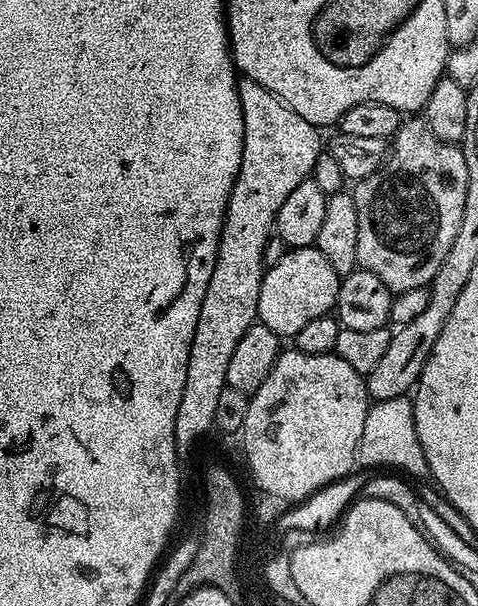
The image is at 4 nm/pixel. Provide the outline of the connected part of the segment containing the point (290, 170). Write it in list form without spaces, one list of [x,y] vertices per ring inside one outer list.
[[[241,76],[237,80],[237,91],[239,92],[239,104],[243,108],[243,160],[239,164],[237,179],[225,209],[225,223],[221,229],[221,243],[219,244],[219,252],[215,260],[215,272],[211,272],[211,284],[207,284],[207,292],[203,296],[203,304],[199,308],[199,324],[195,324],[195,336],[191,340],[191,356],[187,360],[187,384],[183,384],[183,400],[179,400],[179,416],[175,416],[175,444],[177,445],[178,459],[181,460],[191,457],[193,449],[197,446],[197,441],[208,430],[212,431],[214,429],[213,421],[215,420],[215,408],[219,404],[219,392],[223,392],[225,381],[227,380],[227,363],[231,361],[231,355],[233,355],[235,348],[239,345],[239,340],[243,340],[243,332],[247,332],[247,328],[251,328],[257,322],[259,288],[261,287],[261,278],[265,275],[267,269],[264,262],[264,250],[267,248],[269,239],[275,234],[279,207],[283,205],[283,200],[287,200],[287,196],[291,196],[291,192],[295,192],[295,188],[299,188],[299,184],[303,184],[312,175],[315,168],[315,160],[323,152],[322,131],[318,127],[312,126],[307,120],[303,120],[303,116],[299,116],[299,112],[291,109],[286,102],[280,102],[272,92],[267,88],[263,88],[263,84],[255,84],[255,80]]]

